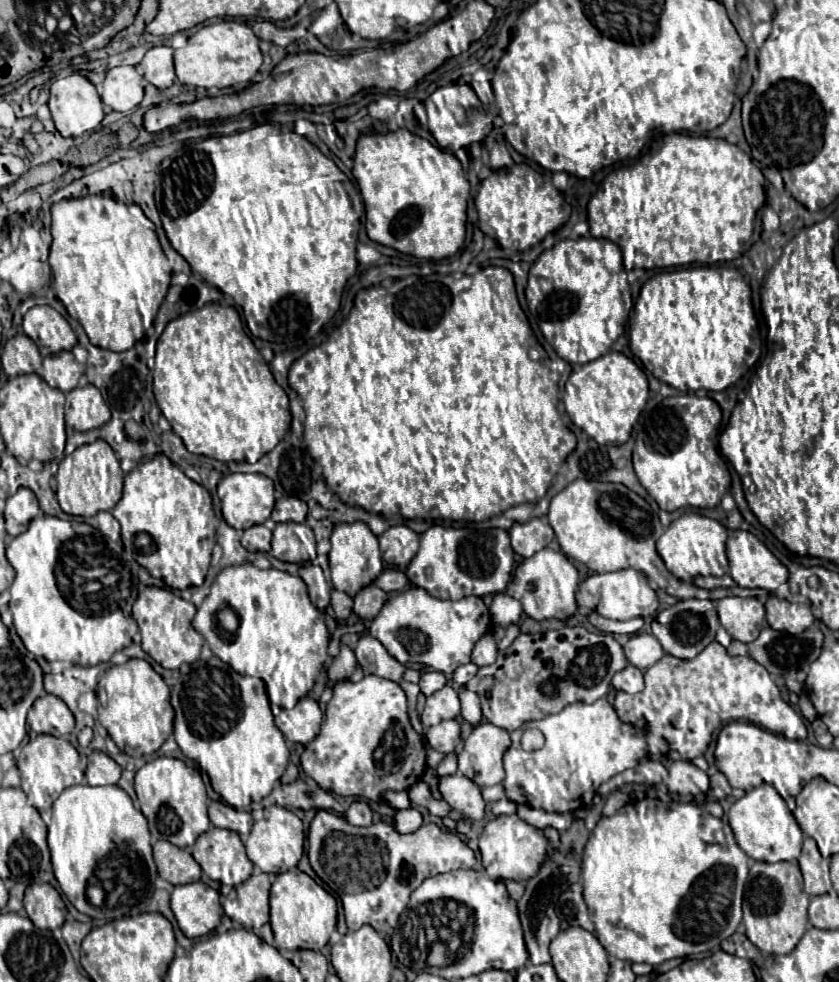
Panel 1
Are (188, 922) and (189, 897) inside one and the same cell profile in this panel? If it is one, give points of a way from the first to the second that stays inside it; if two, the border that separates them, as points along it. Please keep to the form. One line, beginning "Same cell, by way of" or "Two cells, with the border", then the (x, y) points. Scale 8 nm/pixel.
Same cell, by way of (185, 919), (178, 905)

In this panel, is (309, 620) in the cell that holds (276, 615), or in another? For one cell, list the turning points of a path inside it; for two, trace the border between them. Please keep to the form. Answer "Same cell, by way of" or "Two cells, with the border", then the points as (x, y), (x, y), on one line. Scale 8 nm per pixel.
Same cell, by way of (293, 619)

